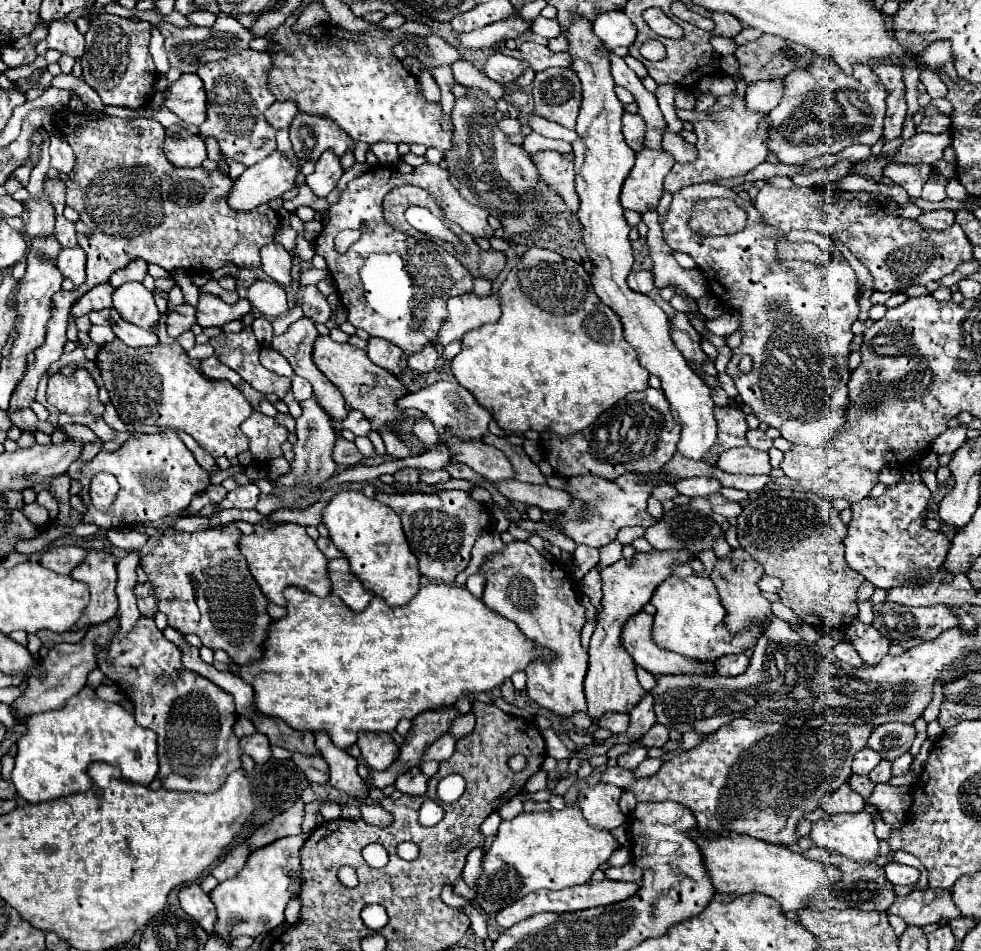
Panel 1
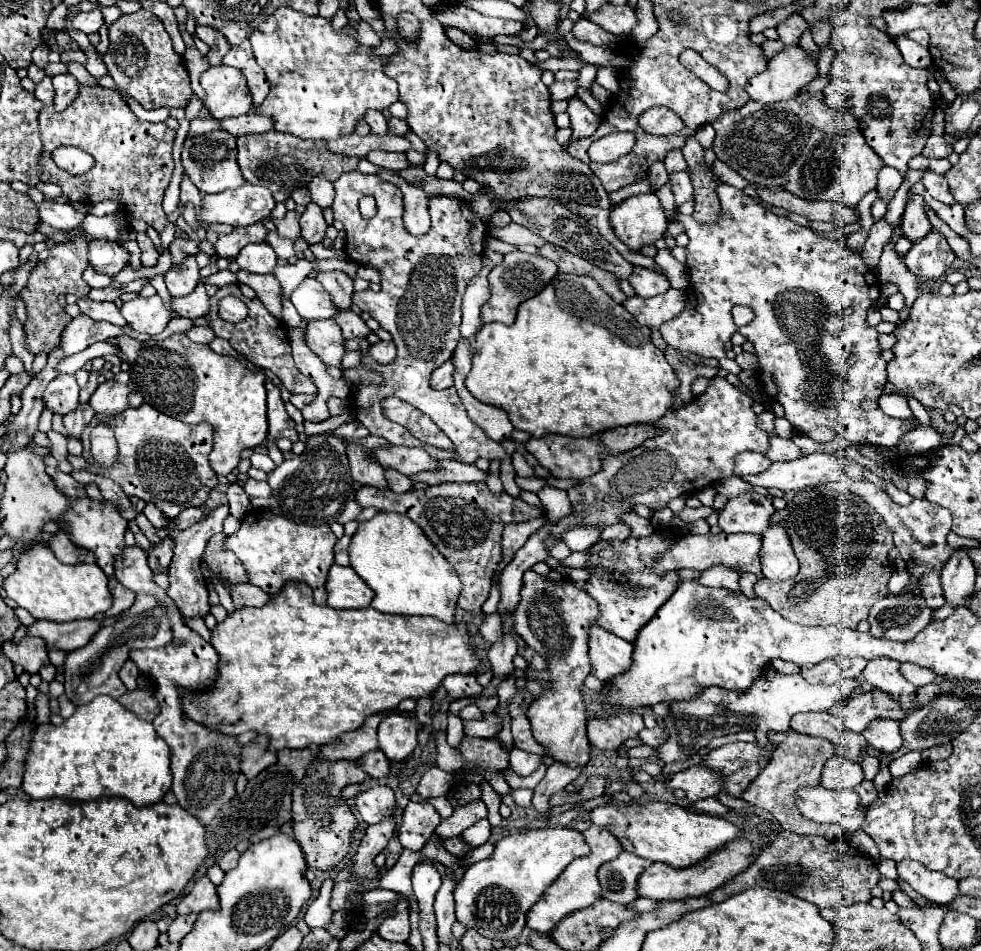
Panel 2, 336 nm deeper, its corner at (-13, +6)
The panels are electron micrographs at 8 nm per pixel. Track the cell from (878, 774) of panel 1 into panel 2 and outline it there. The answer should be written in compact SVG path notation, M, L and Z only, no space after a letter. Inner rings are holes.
M864 779L854 791L860 795L860 801L862 801L862 805L866 805L866 807L868 807L872 801L876 801L876 797L878 797L874 783L868 781L868 779Z

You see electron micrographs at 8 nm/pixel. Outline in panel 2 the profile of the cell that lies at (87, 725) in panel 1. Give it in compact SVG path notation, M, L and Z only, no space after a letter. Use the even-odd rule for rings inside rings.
M94 697L90 703L80 705L72 717L64 719L62 725L38 725L30 741L30 753L26 757L26 773L22 789L32 799L50 797L72 797L80 801L100 799L106 795L126 797L136 807L152 805L162 801L164 793L172 787L170 771L170 747L162 737L156 735L152 723L138 719L132 711L122 707L112 697Z

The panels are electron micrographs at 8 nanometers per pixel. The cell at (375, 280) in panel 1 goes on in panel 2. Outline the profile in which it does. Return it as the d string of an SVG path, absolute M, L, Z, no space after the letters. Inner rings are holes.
M360 171L342 173L334 181L336 199L334 199L334 219L338 219L346 229L346 255L358 265L372 267L380 273L380 291L360 291L354 293L354 303L368 311L382 327L392 335L398 357L392 365L372 365L384 377L384 385L360 385L354 389L356 397L350 401L350 409L356 413L356 419L368 427L372 435L388 439L392 445L404 447L422 447L432 457L440 459L458 459L462 463L474 463L478 457L488 461L506 457L506 451L500 443L486 437L486 433L474 425L458 397L456 389L436 391L430 387L430 373L452 358L452 353L460 341L460 305L468 281L480 273L484 243L488 237L488 225L484 219L472 211L470 203L458 197L432 195L428 201L428 211L432 217L432 227L424 237L412 237L404 231L402 225L402 191L386 181L380 181L376 175L364 175ZM364 195L376 199L378 213L372 219L363 219L359 212L358 200ZM396 395L402 401L412 403L424 415L428 415L454 443L454 451L442 451L432 445L426 445L412 437L408 429L386 419L382 415L382 399Z

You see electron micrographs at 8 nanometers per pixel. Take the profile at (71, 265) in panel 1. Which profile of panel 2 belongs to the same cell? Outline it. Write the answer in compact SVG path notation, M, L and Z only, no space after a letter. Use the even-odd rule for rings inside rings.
M90 241L88 245L88 261L96 273L104 273L114 277L128 261L130 255L116 241Z

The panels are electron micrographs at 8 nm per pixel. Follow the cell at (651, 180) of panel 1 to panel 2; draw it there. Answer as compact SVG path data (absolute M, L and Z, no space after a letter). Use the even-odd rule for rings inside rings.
M642 193L614 205L610 223L616 235L634 251L660 239L668 227L664 207L656 193Z

